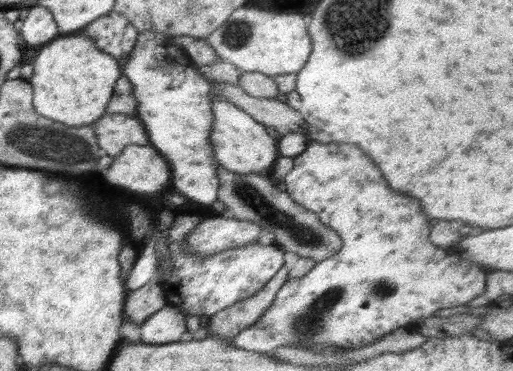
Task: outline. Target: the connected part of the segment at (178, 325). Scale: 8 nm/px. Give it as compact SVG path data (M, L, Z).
M166 304L141 324L140 338L148 344L180 342L186 329L186 316L179 308Z

